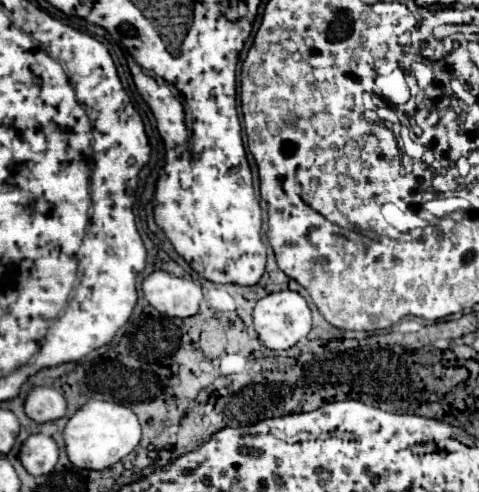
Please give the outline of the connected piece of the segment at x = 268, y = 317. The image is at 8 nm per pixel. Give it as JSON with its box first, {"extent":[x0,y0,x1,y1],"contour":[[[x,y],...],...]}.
{"extent":[254,290,312,350],"contour":[[[284,290],[284,292],[268,294],[254,308],[254,330],[258,332],[262,344],[270,350],[288,350],[294,344],[298,344],[302,338],[308,336],[310,322],[312,322],[310,308],[298,292]]]}

